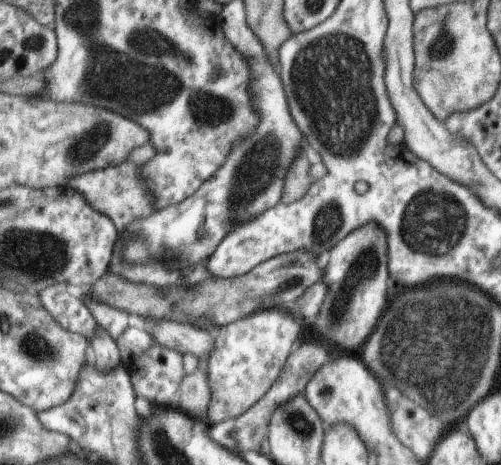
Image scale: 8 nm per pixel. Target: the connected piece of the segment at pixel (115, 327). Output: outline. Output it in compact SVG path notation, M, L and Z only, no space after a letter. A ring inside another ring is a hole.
M83 295L83 302L89 307L89 310L93 313L96 321L102 328L106 328L106 332L118 342L124 332L130 327L130 316L129 312L124 312L124 310L118 310L110 304L104 304L92 296Z

